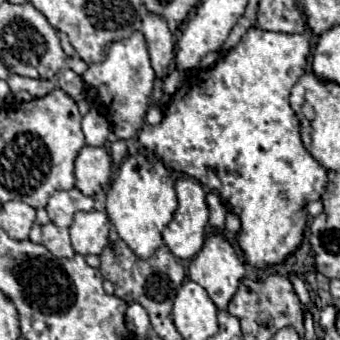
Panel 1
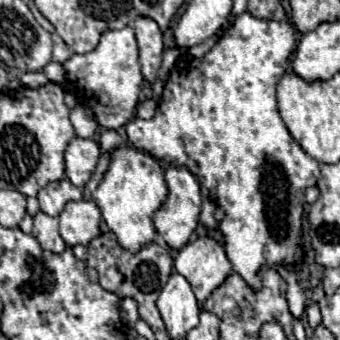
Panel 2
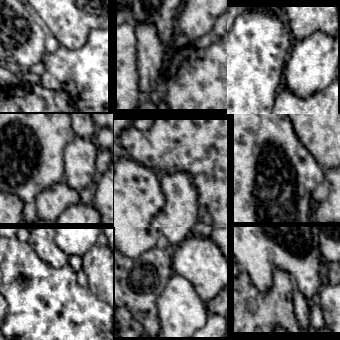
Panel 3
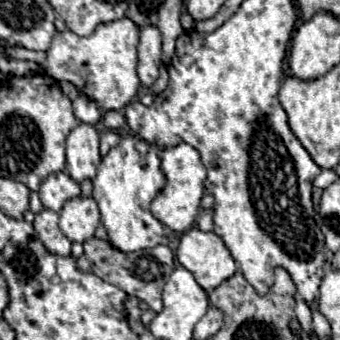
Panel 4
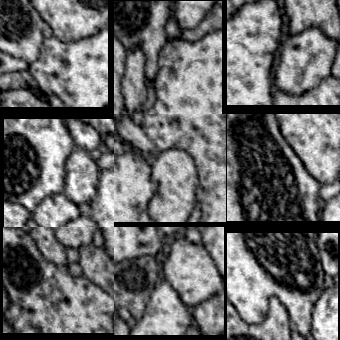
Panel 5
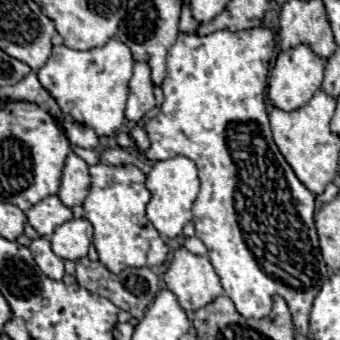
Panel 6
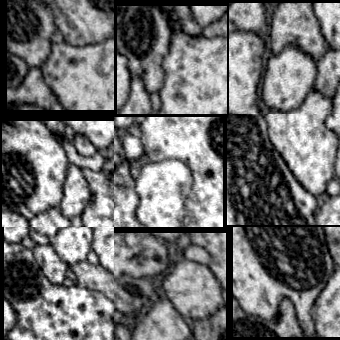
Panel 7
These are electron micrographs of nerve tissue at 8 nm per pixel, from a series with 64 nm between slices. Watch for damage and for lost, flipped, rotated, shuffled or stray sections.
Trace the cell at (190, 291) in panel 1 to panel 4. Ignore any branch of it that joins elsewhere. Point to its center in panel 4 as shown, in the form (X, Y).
(185, 303)

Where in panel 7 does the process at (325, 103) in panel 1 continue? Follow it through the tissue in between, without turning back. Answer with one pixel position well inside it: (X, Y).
(299, 133)

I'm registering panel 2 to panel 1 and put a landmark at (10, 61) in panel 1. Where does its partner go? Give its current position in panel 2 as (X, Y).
(0, 52)

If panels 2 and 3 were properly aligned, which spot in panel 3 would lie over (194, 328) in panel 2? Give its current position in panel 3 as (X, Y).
(204, 325)

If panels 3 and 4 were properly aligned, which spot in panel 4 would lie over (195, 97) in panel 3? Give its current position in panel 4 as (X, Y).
(196, 84)

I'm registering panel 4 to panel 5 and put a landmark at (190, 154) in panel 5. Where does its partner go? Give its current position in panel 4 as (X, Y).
(197, 148)

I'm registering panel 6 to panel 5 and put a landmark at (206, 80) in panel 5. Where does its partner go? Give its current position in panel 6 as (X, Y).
(218, 79)

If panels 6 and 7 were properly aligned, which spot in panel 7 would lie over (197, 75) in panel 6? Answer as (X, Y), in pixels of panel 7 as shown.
(195, 81)

